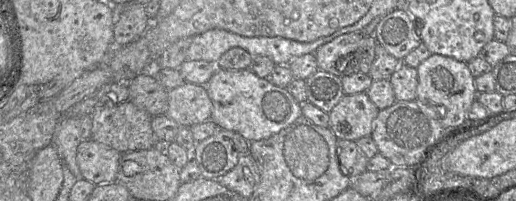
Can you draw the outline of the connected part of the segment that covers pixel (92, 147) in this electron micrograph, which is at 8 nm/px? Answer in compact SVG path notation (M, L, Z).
M83 140L77 148L77 163L83 179L94 185L115 182L121 152L95 140Z

